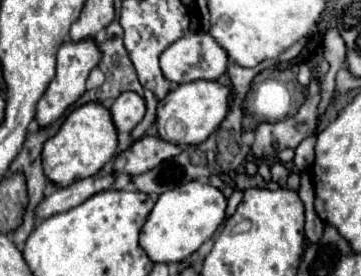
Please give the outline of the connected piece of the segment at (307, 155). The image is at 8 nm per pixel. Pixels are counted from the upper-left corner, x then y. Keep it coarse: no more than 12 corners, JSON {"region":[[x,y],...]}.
{"region":[[311,134],[295,148],[295,166],[299,172],[313,164],[313,146]]}

